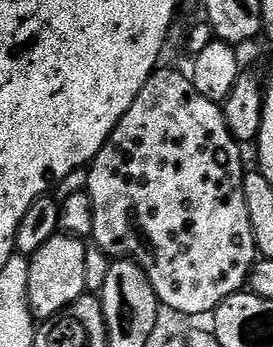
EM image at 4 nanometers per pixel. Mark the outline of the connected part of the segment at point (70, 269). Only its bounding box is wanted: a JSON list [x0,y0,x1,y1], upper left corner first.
[29,231,87,322]

